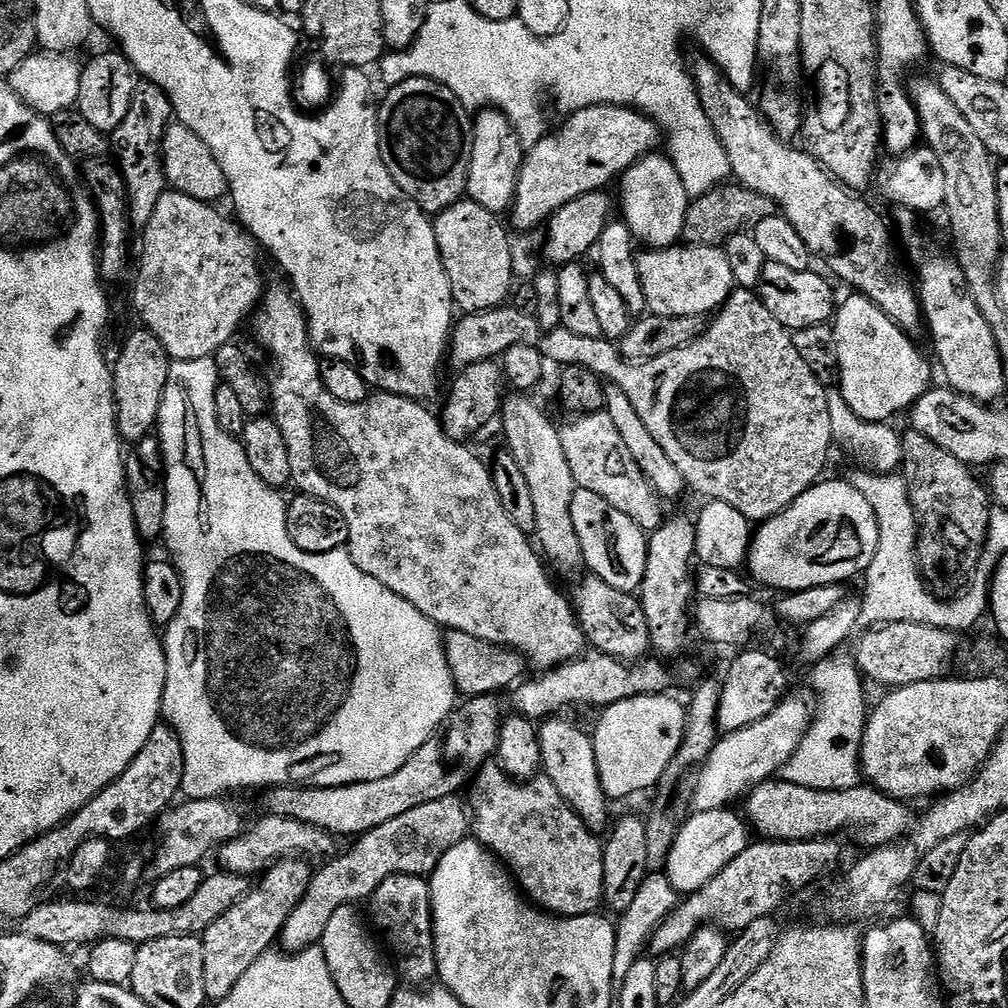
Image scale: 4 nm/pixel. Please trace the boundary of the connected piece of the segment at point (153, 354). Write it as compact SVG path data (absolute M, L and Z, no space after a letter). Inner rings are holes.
M137 327L137 332L128 336L128 341L120 348L120 357L114 360L112 368L112 385L116 395L116 428L120 432L120 439L124 442L135 442L153 435L160 419L160 407L166 390L166 382L170 378L170 366L173 361L166 354L166 346L154 338L154 334L147 328Z

